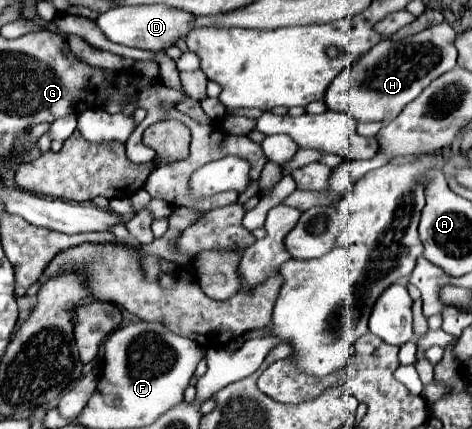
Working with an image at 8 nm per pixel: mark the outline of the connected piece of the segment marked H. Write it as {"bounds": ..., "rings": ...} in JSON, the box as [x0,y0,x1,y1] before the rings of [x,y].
{"bounds":[324,21,456,121],"rings":[[[444,21],[440,25],[432,25],[412,37],[400,41],[380,41],[374,45],[362,59],[348,69],[344,69],[328,87],[324,103],[332,111],[342,111],[354,117],[356,121],[392,121],[412,99],[416,99],[434,79],[444,75],[446,71],[456,67],[456,49],[452,45],[456,31]]]}

